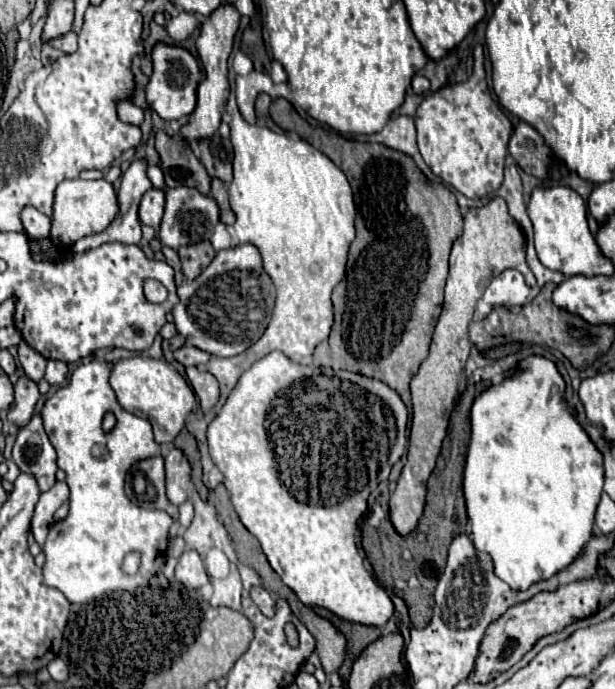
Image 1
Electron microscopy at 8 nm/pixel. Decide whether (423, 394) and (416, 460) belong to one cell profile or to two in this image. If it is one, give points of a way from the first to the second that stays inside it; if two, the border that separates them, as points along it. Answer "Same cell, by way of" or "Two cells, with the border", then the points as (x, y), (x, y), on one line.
Same cell, by way of (428, 427)

